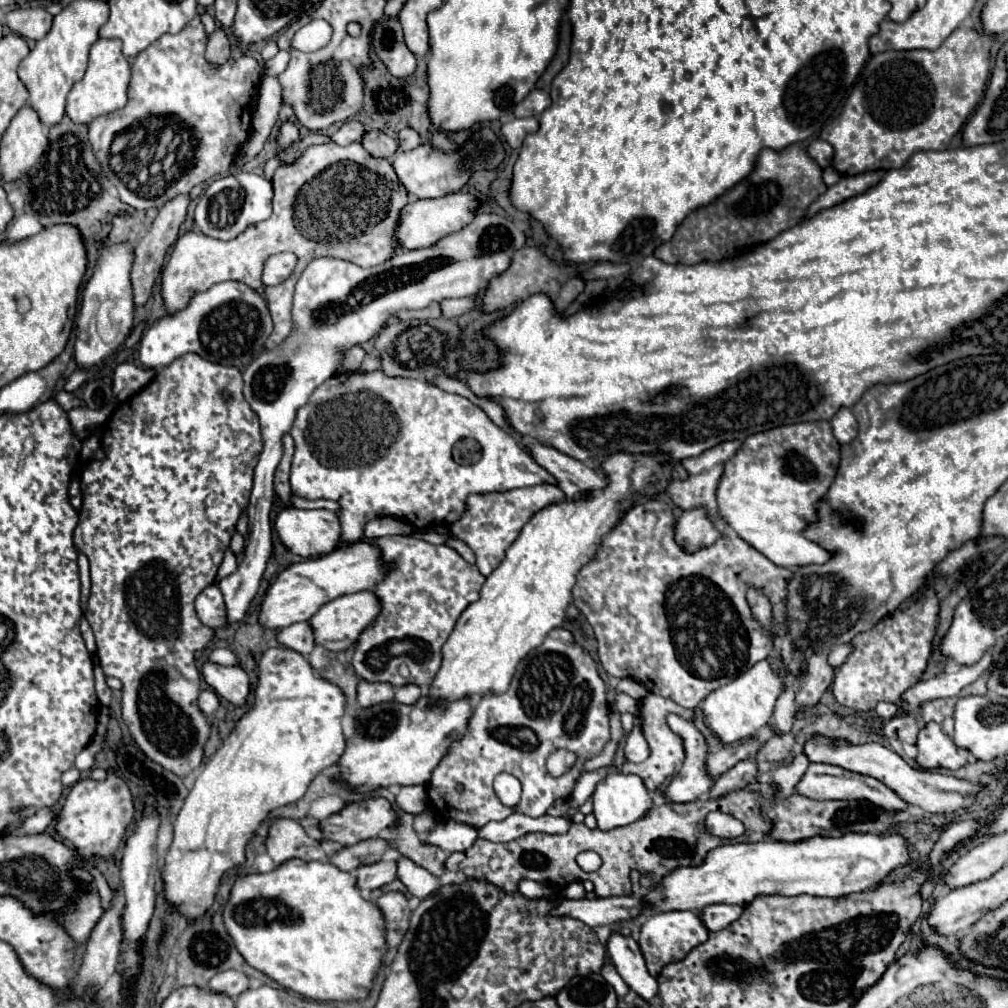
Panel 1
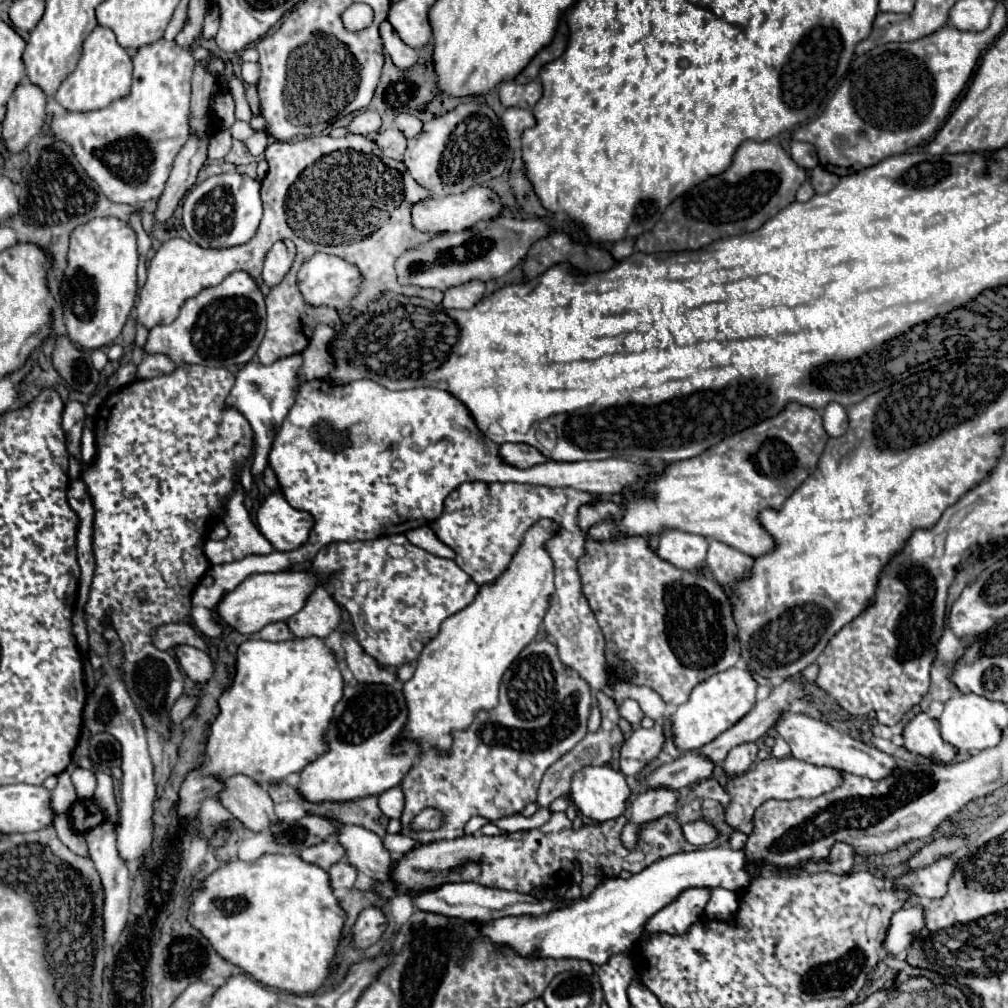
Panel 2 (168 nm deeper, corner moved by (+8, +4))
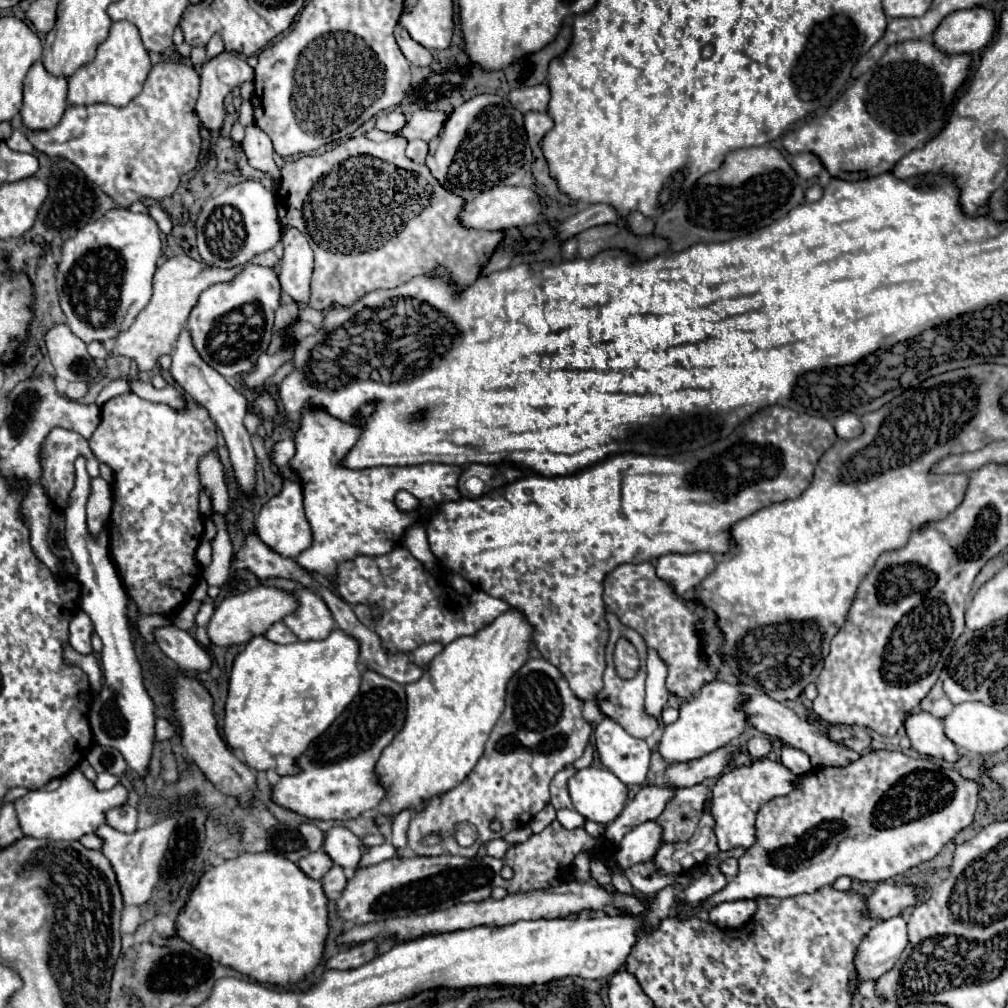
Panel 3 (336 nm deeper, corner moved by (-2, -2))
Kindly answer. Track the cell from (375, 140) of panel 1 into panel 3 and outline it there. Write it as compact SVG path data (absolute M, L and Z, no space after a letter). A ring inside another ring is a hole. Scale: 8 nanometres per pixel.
M411 140L409 146L407 146L407 158L411 158L417 164L423 164L425 162L427 152L429 152L429 146L423 140Z

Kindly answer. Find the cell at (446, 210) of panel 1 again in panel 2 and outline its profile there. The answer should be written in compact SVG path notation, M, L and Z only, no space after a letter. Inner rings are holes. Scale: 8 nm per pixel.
M473 186L461 194L449 194L445 198L427 198L413 204L411 218L413 226L425 234L441 234L441 232L461 232L473 226L479 220L489 220L497 216L501 210L497 194L489 186Z

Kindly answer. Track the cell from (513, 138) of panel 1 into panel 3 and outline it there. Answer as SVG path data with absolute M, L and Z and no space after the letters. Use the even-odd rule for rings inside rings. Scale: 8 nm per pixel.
M543 112L525 114L525 130L531 146L537 146L551 128L553 128L553 120L549 114L543 114Z

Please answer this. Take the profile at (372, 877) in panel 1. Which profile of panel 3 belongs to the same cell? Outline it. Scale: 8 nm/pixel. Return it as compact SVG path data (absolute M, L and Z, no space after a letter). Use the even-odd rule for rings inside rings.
M333 866L333 868L327 872L327 876L323 876L323 880L321 880L323 890L325 890L325 896L327 896L329 900L335 900L335 894L337 894L335 888L341 892L341 890L345 888L345 882L347 882L345 870L339 868L339 866Z

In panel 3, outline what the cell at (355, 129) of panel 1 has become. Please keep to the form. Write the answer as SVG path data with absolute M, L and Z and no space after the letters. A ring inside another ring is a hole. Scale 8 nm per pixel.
M399 110L383 112L383 114L377 118L377 128L383 130L383 132L397 134L397 132L403 130L403 126L405 126L405 116L403 116L403 112L399 112Z

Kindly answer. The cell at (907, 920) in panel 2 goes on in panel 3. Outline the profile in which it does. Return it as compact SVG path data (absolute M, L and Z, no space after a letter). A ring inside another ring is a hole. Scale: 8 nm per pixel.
M901 916L875 924L855 952L857 980L877 980L889 972L907 946L907 922Z

